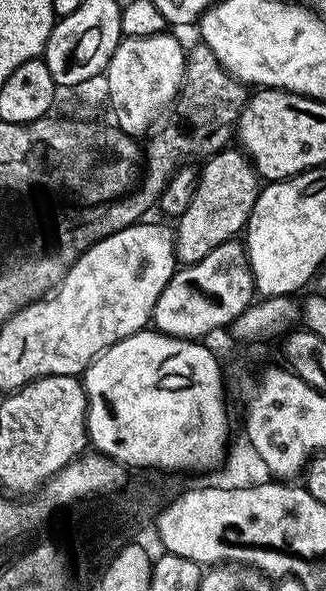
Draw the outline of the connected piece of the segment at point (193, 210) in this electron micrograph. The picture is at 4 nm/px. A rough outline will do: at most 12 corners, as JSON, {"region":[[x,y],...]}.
{"region":[[221,149],[173,229],[180,266],[246,230],[261,178]]}

